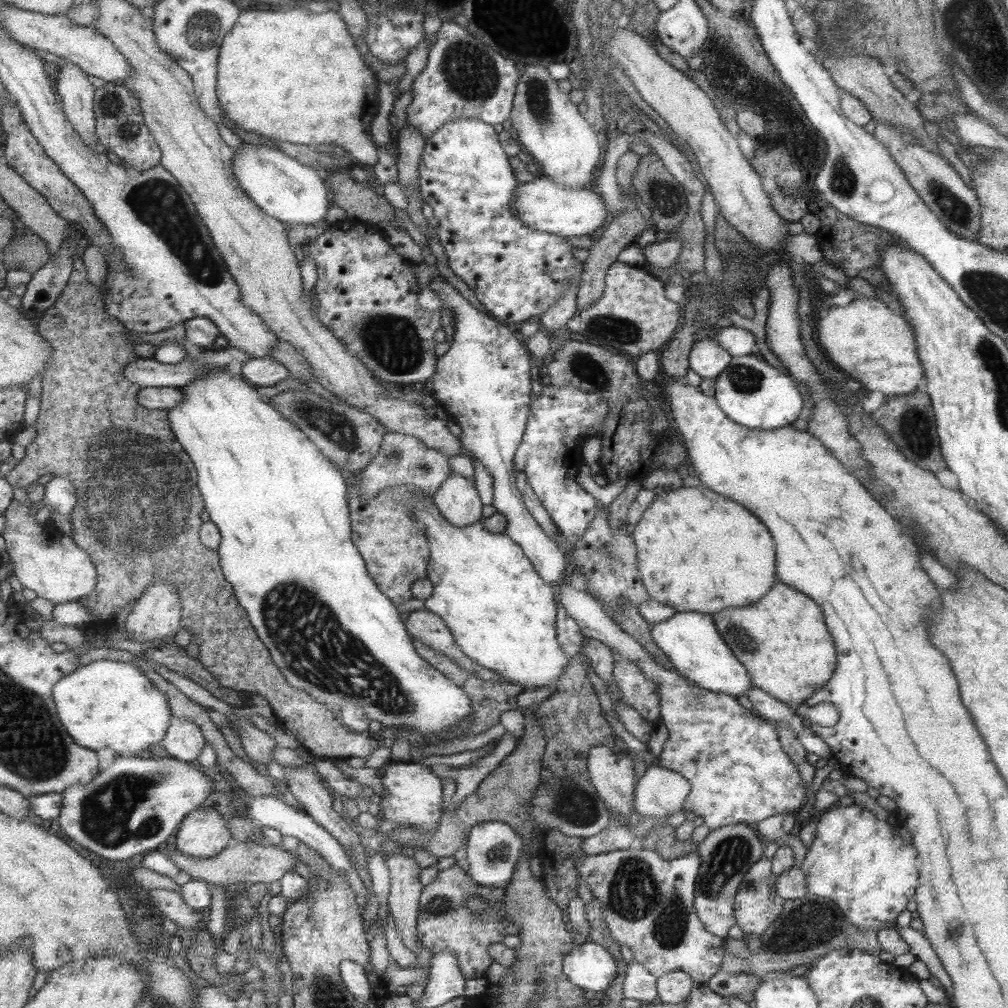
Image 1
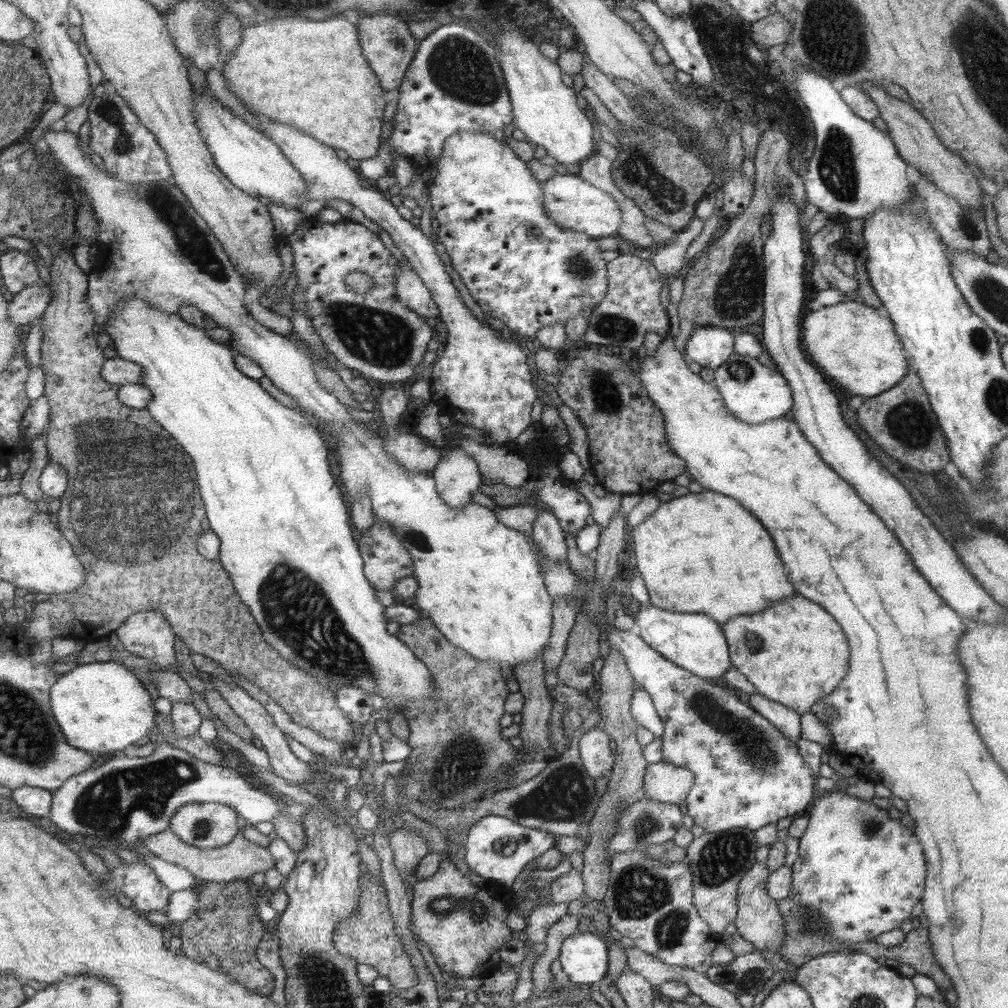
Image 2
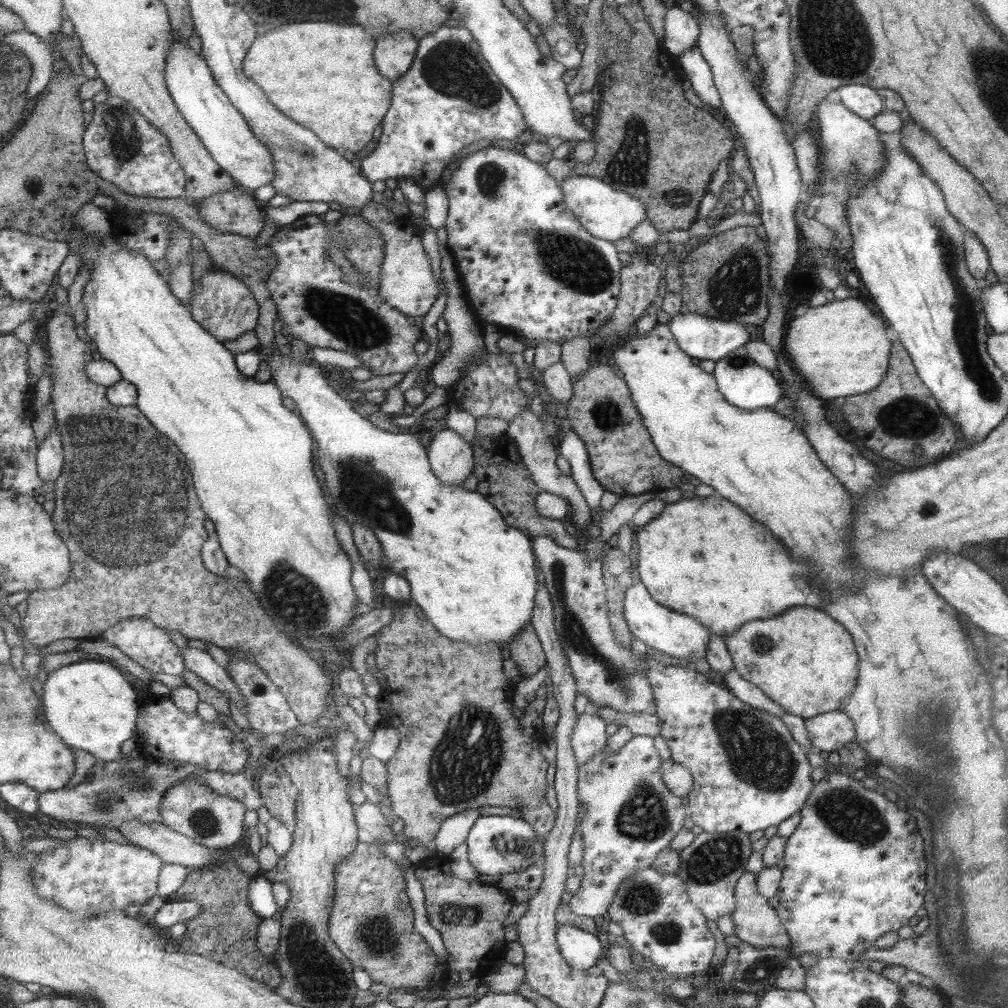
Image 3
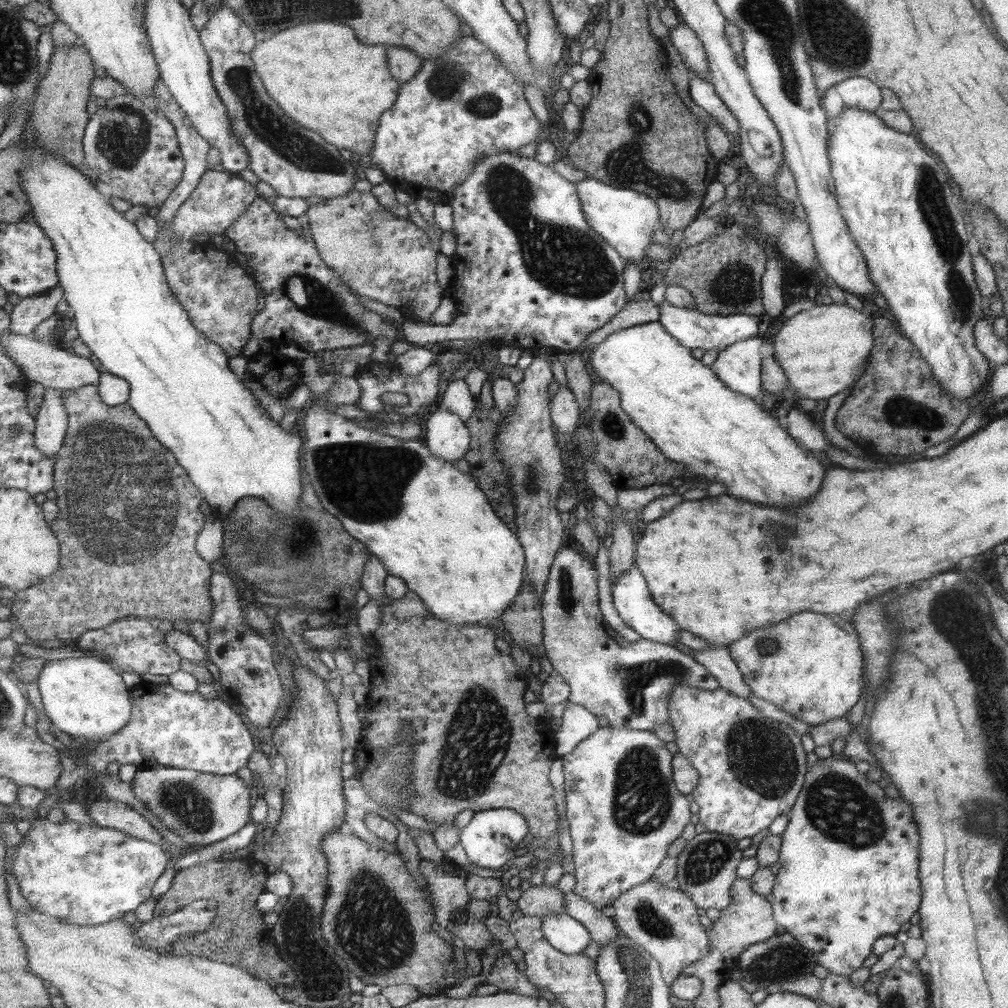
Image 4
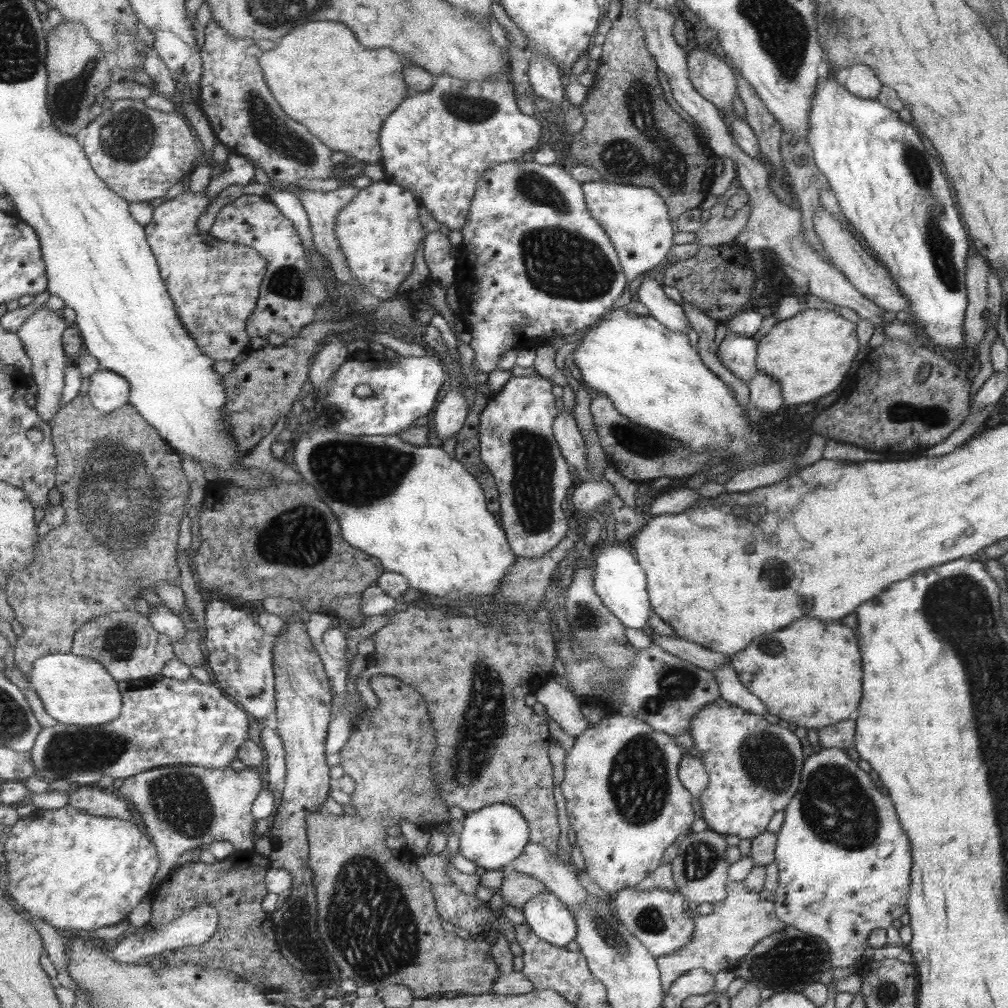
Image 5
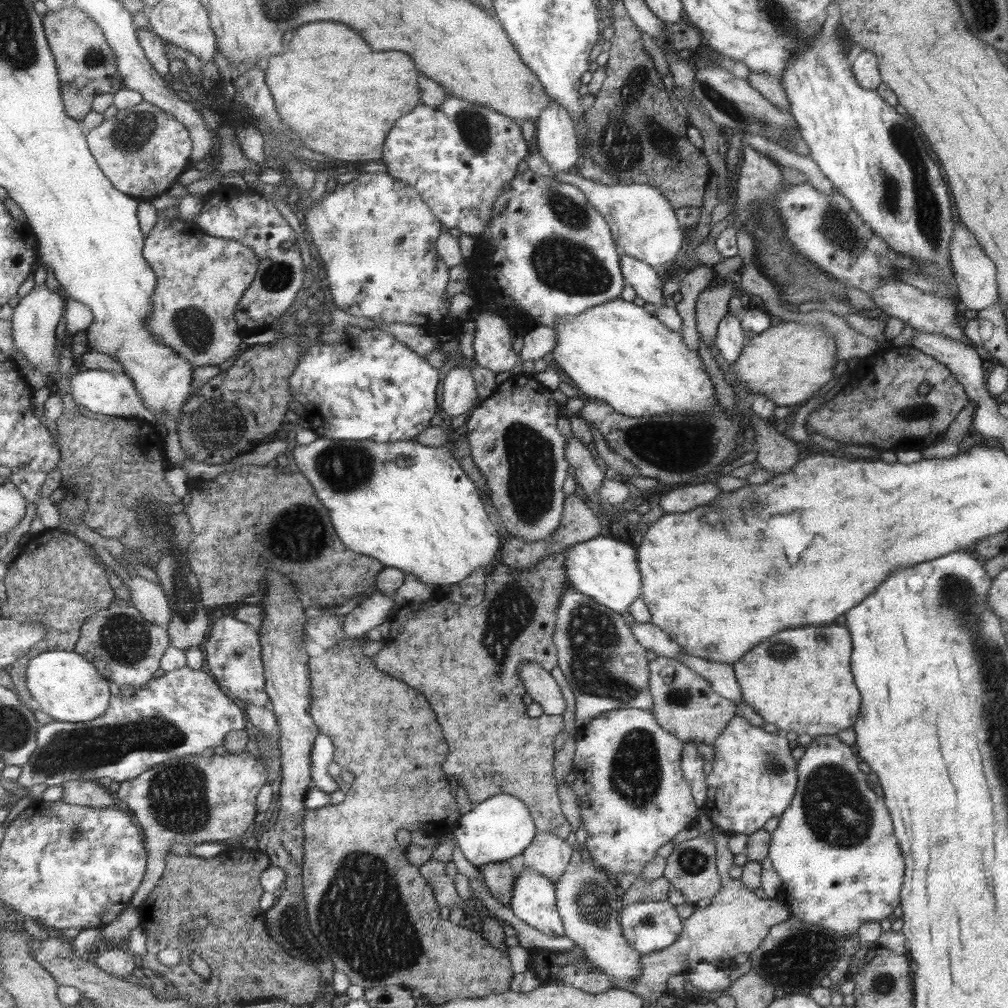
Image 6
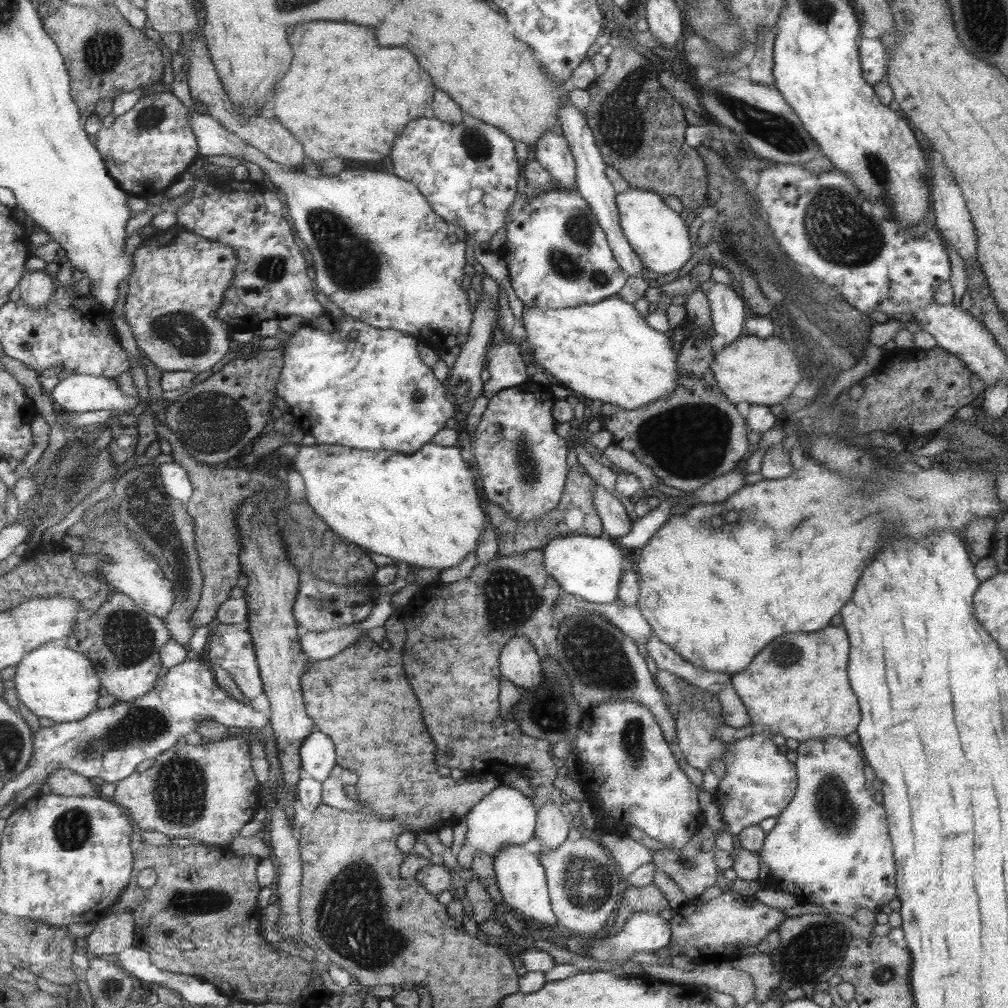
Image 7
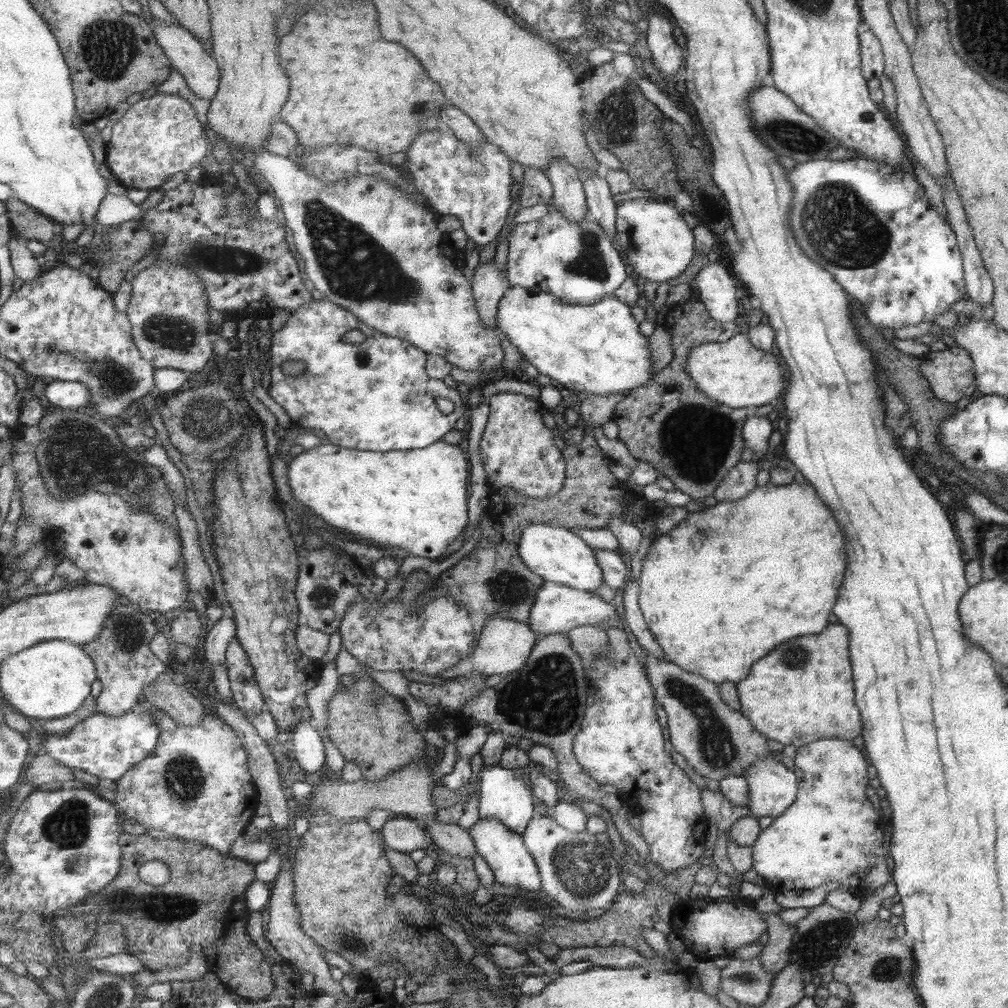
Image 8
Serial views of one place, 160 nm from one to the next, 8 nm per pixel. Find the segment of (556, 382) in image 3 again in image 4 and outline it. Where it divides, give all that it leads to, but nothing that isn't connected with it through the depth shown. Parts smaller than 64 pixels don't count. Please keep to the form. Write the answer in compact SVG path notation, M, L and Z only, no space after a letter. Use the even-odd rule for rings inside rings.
M559 386L551 399L551 422L561 438L575 437L579 416L578 404L573 393L565 386Z

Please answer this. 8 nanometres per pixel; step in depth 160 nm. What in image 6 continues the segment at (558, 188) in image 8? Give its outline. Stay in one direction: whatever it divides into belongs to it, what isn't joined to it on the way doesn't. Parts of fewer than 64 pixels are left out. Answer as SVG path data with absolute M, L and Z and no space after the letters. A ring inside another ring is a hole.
M551 100L534 126L538 153L553 174L572 172L581 152L574 126L564 108Z

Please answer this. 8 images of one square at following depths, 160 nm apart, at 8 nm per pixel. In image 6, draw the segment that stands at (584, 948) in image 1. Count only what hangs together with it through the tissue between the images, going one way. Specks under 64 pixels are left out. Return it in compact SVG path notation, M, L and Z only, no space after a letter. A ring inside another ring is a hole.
M518 859L512 863L515 872L509 905L513 914L547 936L563 935L565 931L558 915L554 884L539 871L521 866Z

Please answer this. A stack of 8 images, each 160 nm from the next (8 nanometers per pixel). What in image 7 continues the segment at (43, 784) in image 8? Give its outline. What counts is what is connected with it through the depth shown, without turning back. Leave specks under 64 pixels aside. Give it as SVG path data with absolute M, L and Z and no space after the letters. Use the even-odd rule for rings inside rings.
M68 768L55 770L46 778L46 783L51 787L53 793L66 797L101 796L98 787L91 783L89 778Z

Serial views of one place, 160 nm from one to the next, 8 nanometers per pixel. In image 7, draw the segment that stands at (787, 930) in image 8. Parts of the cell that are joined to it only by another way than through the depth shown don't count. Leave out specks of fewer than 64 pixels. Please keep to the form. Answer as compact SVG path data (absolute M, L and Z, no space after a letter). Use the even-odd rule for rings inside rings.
M756 951L750 956L739 956L737 959L729 961L729 964L733 968L749 973L755 985L752 1000L758 1005L768 997L775 987L781 986L780 976L774 969L770 954L767 952Z

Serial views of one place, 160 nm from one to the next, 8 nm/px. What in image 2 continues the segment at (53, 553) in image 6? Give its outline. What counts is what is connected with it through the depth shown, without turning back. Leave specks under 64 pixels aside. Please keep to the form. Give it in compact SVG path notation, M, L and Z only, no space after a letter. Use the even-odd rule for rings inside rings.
M58 242L54 248L51 248L54 257L53 262L51 262L52 299L44 314L44 318L41 320L43 332L41 365L46 374L46 391L44 394L47 395L52 408L50 427L46 432L49 460L53 459L54 461L60 462L65 470L68 471L69 476L68 489L65 490L64 495L59 499L60 509L58 511L57 523L62 533L70 540L70 543L74 547L75 554L78 555L82 565L86 568L86 582L77 590L48 596L46 599L44 597L39 599L39 602L33 607L33 613L29 615L25 624L25 636L29 638L31 647L35 646L38 642L43 642L43 640L52 642L59 636L75 636L76 638L85 639L89 642L95 642L102 638L107 638L108 634L111 634L111 632L115 633L118 628L123 626L123 623L125 623L128 618L131 618L131 615L147 610L157 610L168 620L168 623L174 630L174 634L176 634L192 652L209 657L211 660L217 662L221 668L227 670L229 675L241 676L251 682L251 684L261 688L275 703L281 706L296 724L306 726L310 730L317 732L323 738L335 741L342 747L350 744L356 748L363 747L364 741L366 741L364 738L362 738L363 740L358 739L357 743L353 744L353 740L356 739L356 737L353 737L355 732L353 732L353 728L351 728L351 721L347 718L347 714L339 707L335 689L327 688L327 686L319 684L319 680L317 680L315 676L307 674L307 671L299 670L294 662L288 661L266 639L250 606L247 606L247 603L242 601L234 585L234 580L231 578L229 572L227 572L227 569L222 565L222 562L220 560L211 561L198 552L199 539L205 532L201 522L203 522L203 518L207 518L207 515L201 489L198 485L198 475L195 469L194 459L191 458L191 455L186 450L183 450L183 445L153 418L148 408L139 410L125 406L125 404L119 400L118 392L121 386L111 384L102 377L102 368L107 362L107 358L103 355L103 349L97 345L97 340L95 340L95 334L99 334L101 330L99 330L99 324L97 324L95 314L90 311L86 303L88 301L90 275L85 274L85 272L79 269L79 266L77 266L75 260L73 260L73 255L65 250L64 245L65 243ZM58 622L68 628L68 633L63 635L59 634L57 628L55 628L55 624Z

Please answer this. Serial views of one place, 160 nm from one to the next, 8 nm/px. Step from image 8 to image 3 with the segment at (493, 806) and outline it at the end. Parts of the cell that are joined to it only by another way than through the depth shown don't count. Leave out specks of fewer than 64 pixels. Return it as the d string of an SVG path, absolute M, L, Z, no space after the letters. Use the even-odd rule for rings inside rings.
M485 816L471 824L466 838L468 856L472 866L487 876L511 872L506 859L499 856L494 841L499 836L513 836L517 841L534 839L534 829L522 819L511 816Z

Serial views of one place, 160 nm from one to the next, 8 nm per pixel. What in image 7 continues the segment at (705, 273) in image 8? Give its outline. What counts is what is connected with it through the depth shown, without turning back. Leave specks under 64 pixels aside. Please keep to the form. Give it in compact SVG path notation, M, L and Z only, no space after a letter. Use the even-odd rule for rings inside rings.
M711 278L698 286L707 297L715 335L725 338L725 345L735 341L743 330L745 304L727 284L715 284Z

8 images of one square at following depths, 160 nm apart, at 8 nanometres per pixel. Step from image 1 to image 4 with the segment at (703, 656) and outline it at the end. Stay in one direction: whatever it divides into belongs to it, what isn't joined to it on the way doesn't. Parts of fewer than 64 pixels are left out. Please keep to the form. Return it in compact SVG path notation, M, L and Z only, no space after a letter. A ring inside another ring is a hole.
M633 566L626 571L620 572L610 584L611 602L623 622L639 634L641 639L649 639L653 642L673 645L676 643L676 630L679 629L674 619L659 610L658 605L653 601L649 588L645 586L641 571Z

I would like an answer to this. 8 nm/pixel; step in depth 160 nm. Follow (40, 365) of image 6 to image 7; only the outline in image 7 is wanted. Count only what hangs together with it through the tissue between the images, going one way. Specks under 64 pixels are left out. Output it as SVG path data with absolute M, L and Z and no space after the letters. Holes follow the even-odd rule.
M26 270L19 281L21 298L32 308L44 307L53 296L57 281L42 270Z

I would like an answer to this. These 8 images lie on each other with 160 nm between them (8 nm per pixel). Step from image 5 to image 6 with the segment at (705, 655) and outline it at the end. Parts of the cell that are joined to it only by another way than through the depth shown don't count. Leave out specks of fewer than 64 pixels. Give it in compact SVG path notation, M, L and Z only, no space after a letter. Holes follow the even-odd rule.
M633 621L630 631L644 650L651 650L656 656L673 659L682 651L682 648L671 640L667 633L651 623Z

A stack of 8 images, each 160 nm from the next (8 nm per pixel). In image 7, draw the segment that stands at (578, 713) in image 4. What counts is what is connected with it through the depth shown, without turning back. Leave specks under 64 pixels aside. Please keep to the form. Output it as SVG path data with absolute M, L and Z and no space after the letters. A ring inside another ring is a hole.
M514 636L498 650L499 671L503 680L516 688L533 694L543 682L541 677L540 656L535 652L527 637Z

